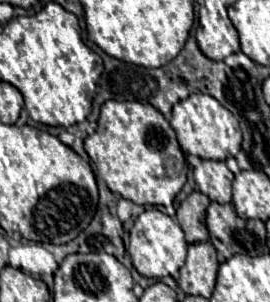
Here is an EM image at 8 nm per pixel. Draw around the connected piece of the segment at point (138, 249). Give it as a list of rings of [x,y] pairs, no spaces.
[[[157,208],[145,210],[131,228],[131,242],[129,242],[129,256],[133,268],[145,278],[165,278],[173,276],[177,280],[177,272],[181,264],[185,264],[187,256],[187,240],[183,236],[181,226],[169,218],[167,214],[159,212]]]

